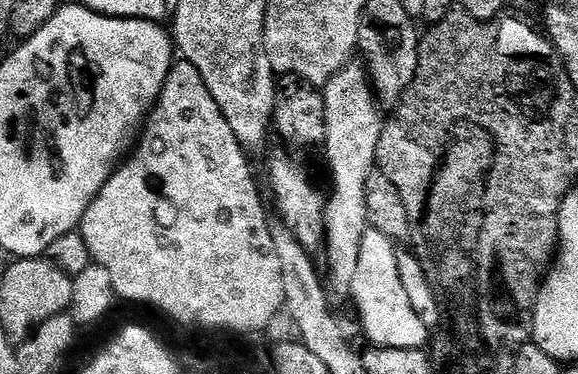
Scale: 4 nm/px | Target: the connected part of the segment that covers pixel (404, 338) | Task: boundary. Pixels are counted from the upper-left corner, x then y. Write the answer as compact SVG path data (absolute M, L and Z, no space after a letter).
M368 227L362 238L362 250L358 254L358 270L354 270L354 282L350 289L352 300L356 303L356 312L360 315L360 324L364 327L364 332L368 335L368 344L378 348L424 348L430 340L430 329L424 325L422 318L418 318L418 314L414 314L414 306L410 306L410 298L406 298L406 286L402 286L402 278L400 277L400 267L398 266L398 248L394 243L391 235L384 233L380 228Z

